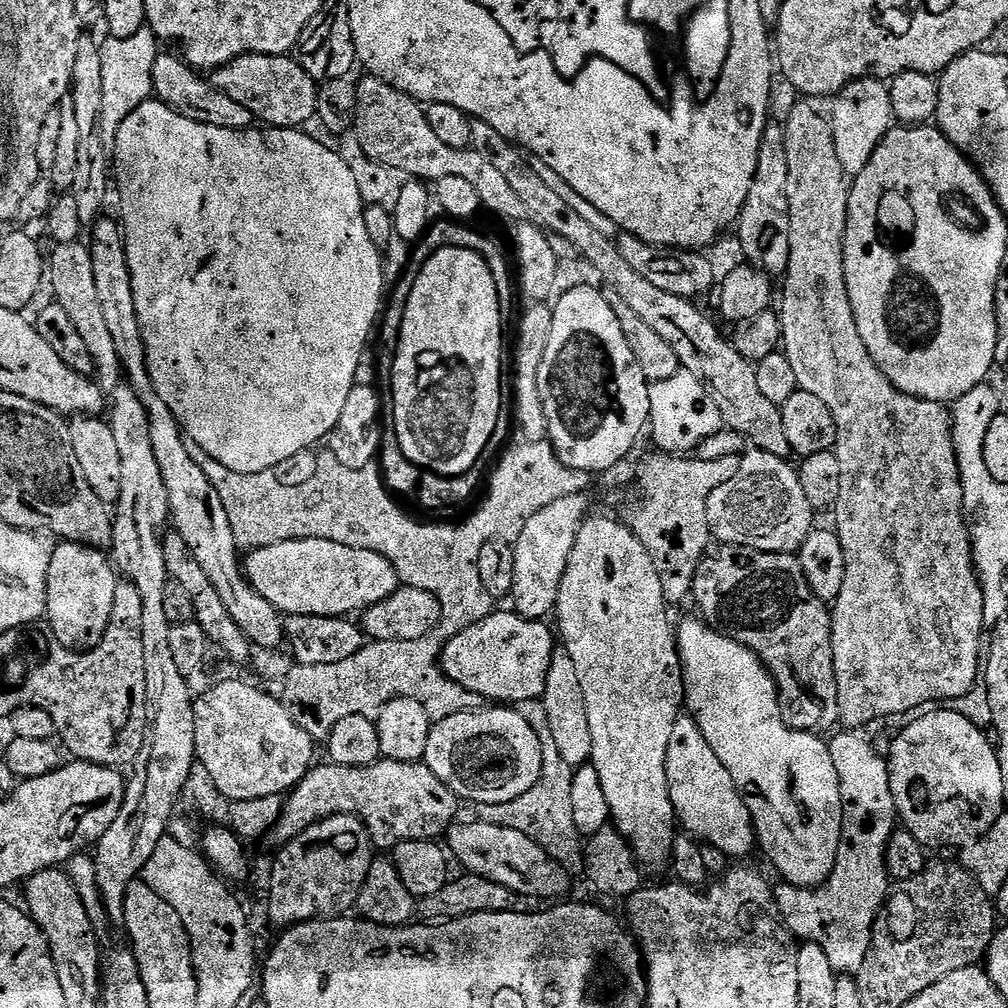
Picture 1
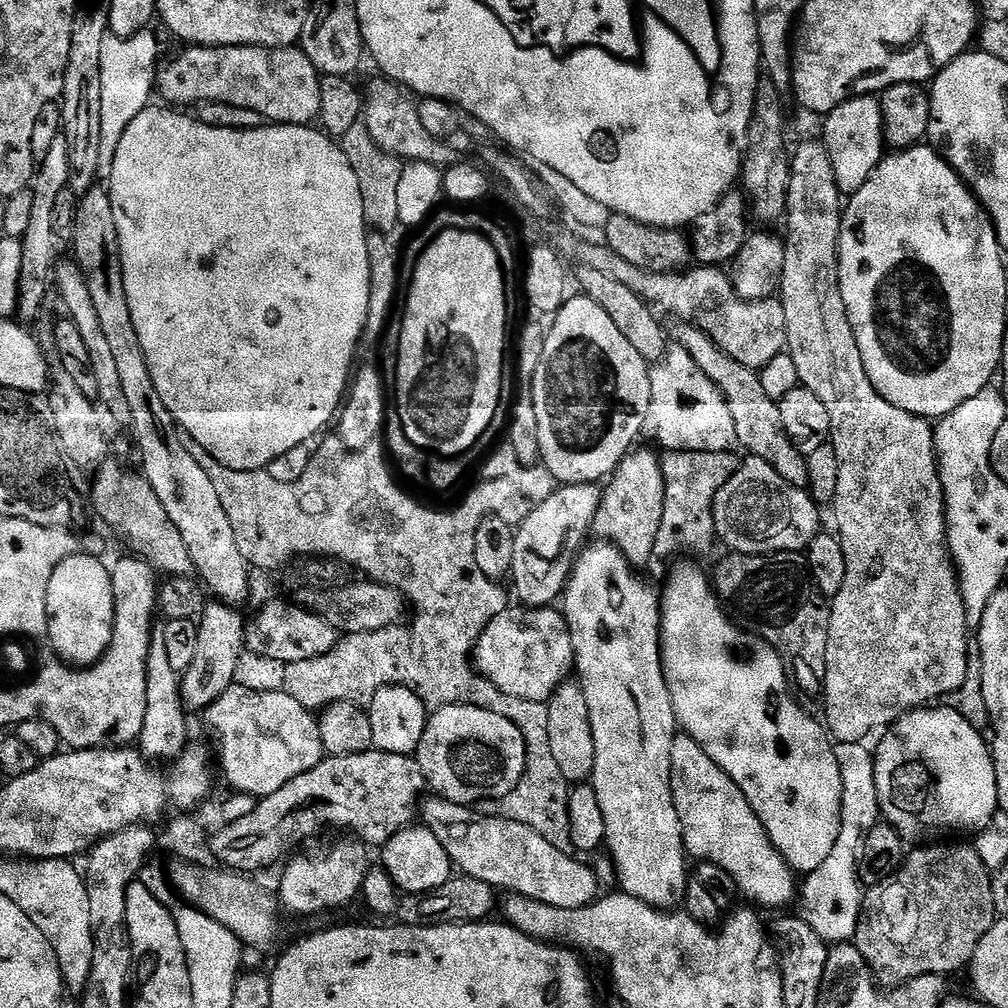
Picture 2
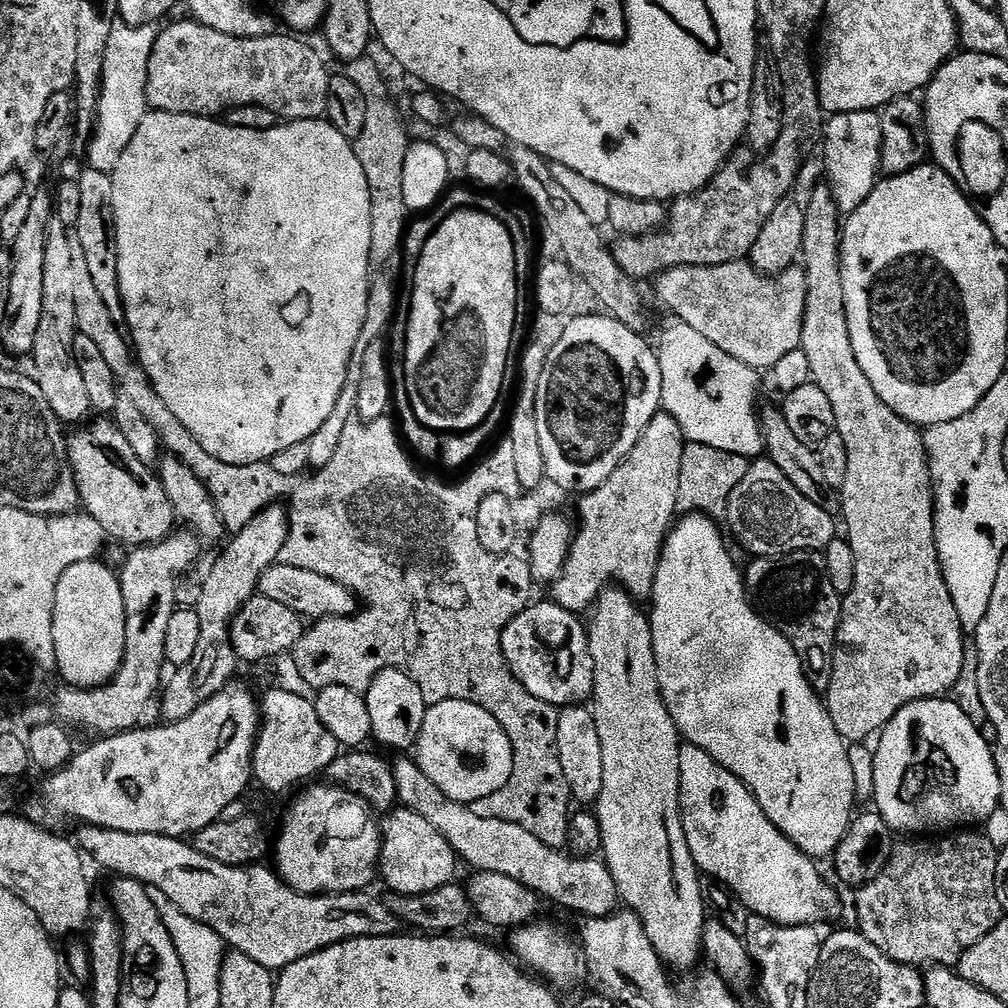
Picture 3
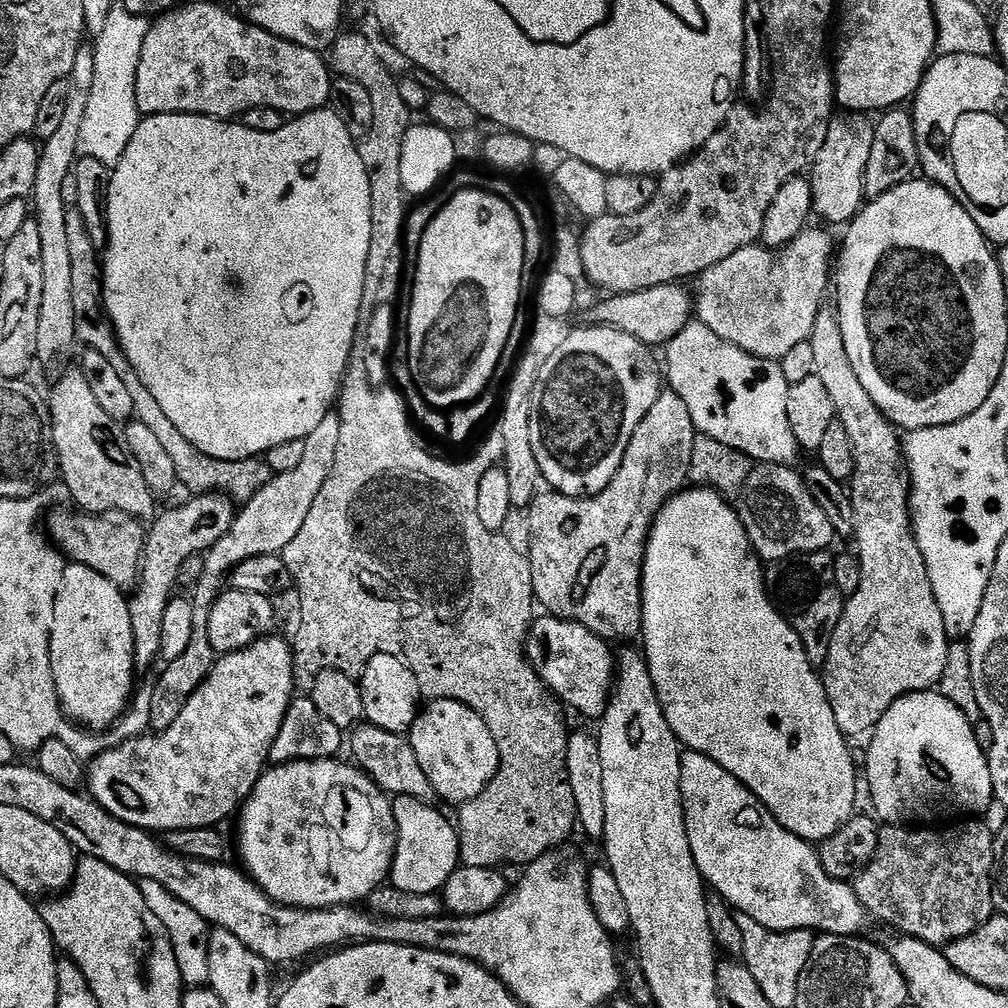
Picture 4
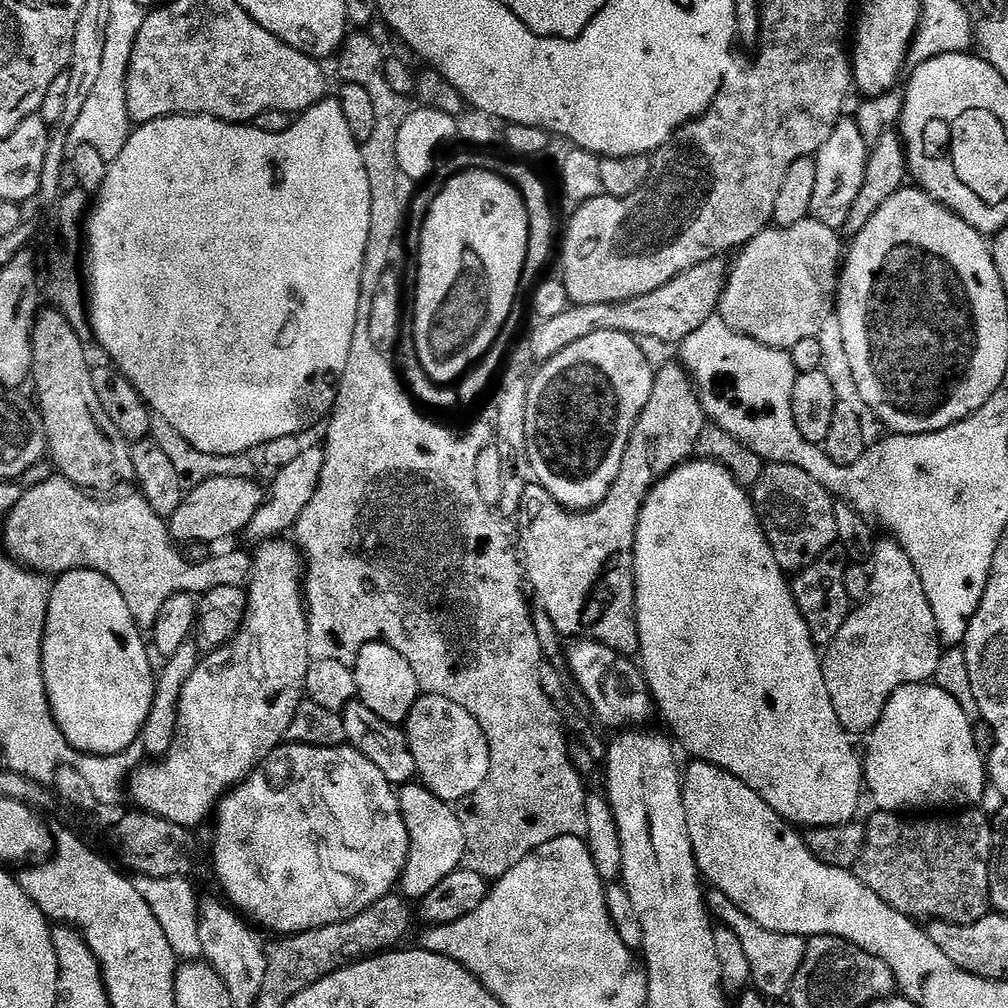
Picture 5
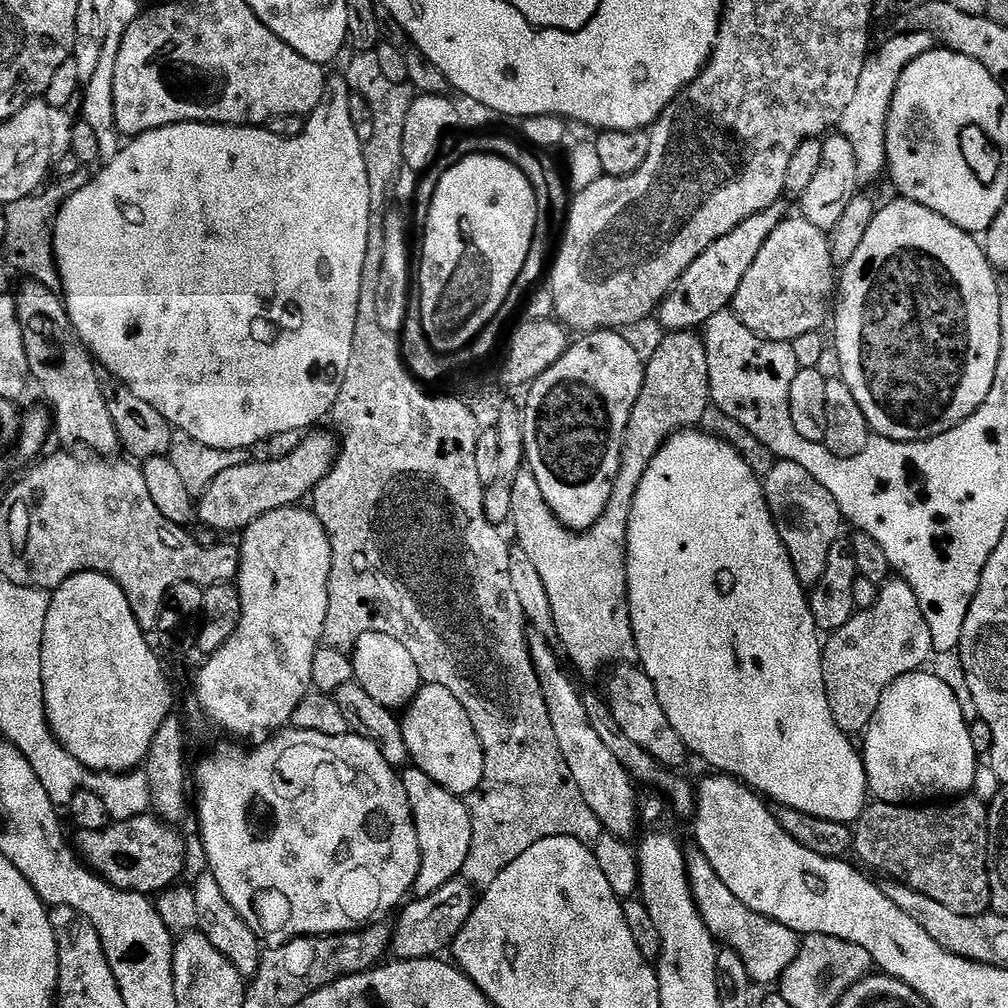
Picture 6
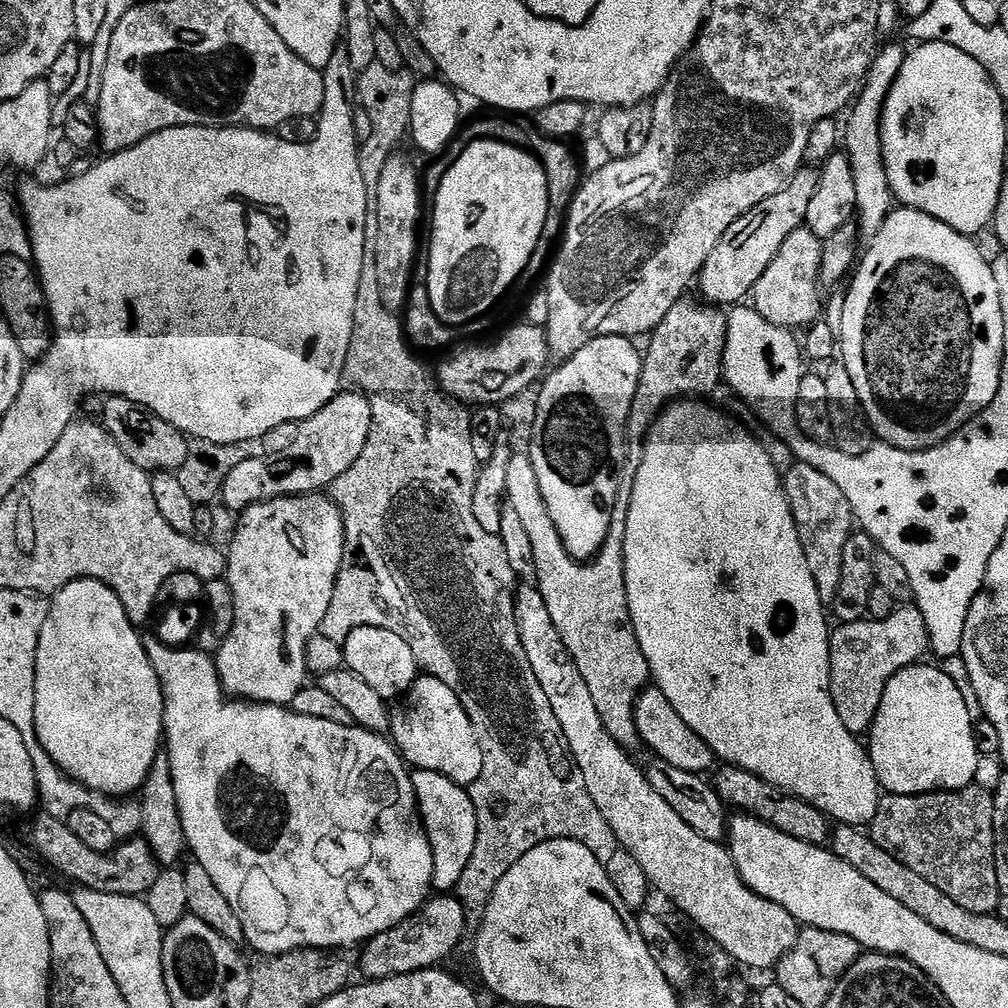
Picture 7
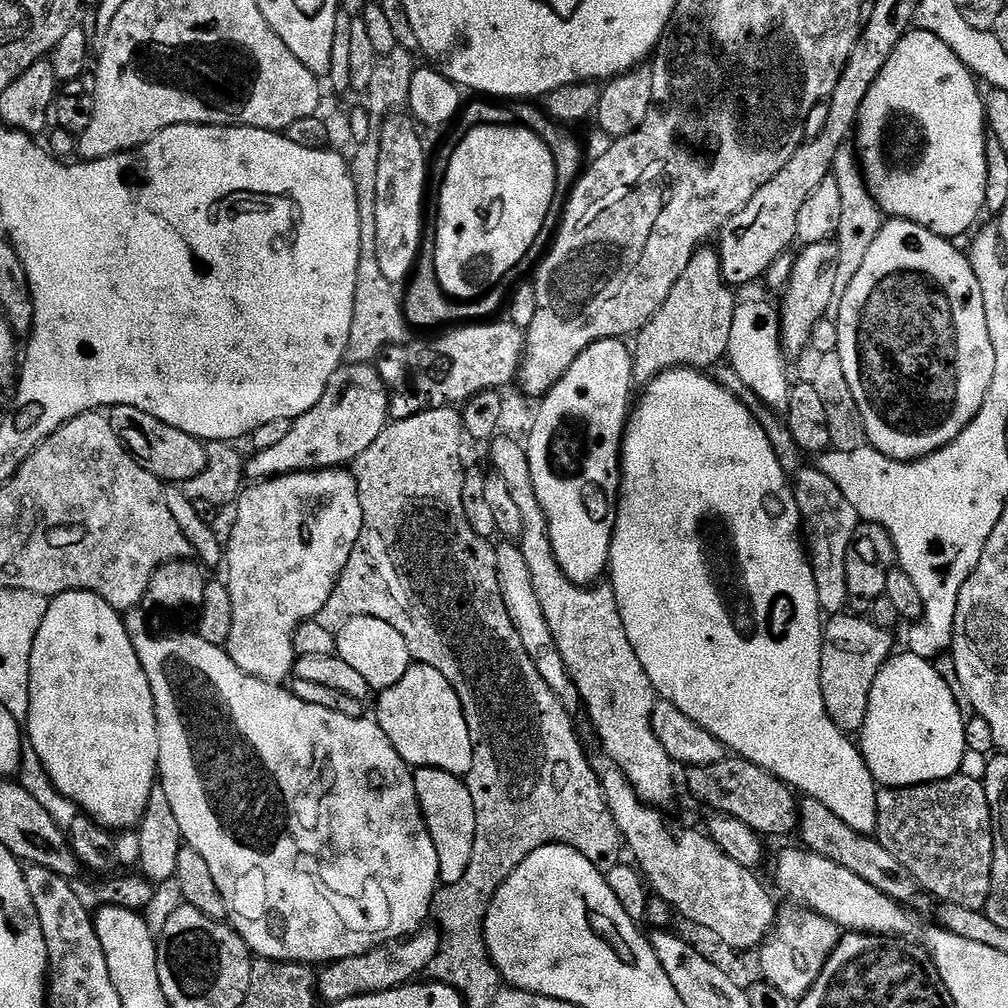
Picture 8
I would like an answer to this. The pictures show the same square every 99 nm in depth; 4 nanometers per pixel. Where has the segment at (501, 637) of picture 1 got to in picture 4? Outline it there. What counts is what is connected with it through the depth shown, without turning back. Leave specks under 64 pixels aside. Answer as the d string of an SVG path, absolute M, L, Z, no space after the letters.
M544 614L533 619L528 633L527 647L536 648L540 644L540 636L544 639L544 661L538 664L538 671L544 684L552 691L557 700L569 709L589 716L593 722L599 721L606 714L608 702L612 698L618 660L610 649L609 641L596 636L586 626L575 624L569 620L559 620L551 614Z

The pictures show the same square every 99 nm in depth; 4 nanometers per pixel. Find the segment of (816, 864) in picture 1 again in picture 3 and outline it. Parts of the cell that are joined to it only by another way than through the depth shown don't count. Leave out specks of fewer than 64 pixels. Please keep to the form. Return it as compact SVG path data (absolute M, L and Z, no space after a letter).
M688 514L683 518L675 521L674 527L669 531L668 538L664 542L664 552L660 555L660 565L650 601L654 658L660 679L660 693L666 702L670 718L674 722L676 731L687 743L706 750L706 754L710 754L714 762L730 770L730 774L734 774L752 791L754 798L762 806L766 818L770 818L770 822L774 822L777 830L787 840L794 842L798 850L813 858L831 857L842 842L842 838L848 833L848 828L854 819L852 807L856 804L858 785L854 778L854 770L850 766L849 745L838 734L821 693L813 690L812 683L808 681L808 675L804 673L804 663L798 658L794 646L790 646L788 639L780 633L779 627L771 619L763 620L759 616L761 613L757 611L754 604L752 609L752 604L748 601L748 592L744 589L744 576L740 573L739 566L732 561L731 554L728 553L728 544L724 541L719 526L716 525L719 523L713 517L703 514Z

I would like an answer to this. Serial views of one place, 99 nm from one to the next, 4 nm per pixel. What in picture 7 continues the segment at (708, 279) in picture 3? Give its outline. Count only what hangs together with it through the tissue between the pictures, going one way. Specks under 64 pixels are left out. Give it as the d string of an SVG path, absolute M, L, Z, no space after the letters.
M806 226L798 227L784 242L766 272L752 288L751 307L757 314L766 318L779 328L789 330L803 329L814 321L821 319L822 300L820 304L820 245L821 237L815 236Z

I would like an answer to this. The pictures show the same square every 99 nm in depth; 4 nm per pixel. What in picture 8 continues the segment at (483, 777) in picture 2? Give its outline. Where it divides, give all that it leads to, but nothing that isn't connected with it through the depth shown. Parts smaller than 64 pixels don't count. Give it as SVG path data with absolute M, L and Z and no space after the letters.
M414 662L408 667L406 674L402 674L400 681L394 682L394 686L379 693L375 700L374 719L376 723L379 724L382 734L390 738L394 750L398 750L398 754L409 766L413 769L441 768L455 776L467 777L470 766L474 762L474 750L470 730L466 726L466 714L462 710L462 702L454 686L450 686L450 682L446 682L446 678L442 678L442 674L434 670L434 666Z

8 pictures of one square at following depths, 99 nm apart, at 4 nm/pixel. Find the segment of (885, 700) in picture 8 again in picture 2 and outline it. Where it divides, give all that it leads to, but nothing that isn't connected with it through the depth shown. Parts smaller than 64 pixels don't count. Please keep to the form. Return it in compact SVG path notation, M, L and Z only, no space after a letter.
M925 706L917 708L915 712L907 712L902 719L896 721L891 728L883 733L884 741L880 749L875 749L874 759L876 762L877 799L884 806L883 819L891 824L905 841L912 842L919 836L928 836L931 832L976 832L983 833L993 827L992 819L1000 808L1000 787L996 781L996 762L992 759L990 744L983 740L981 729L970 726L970 722L962 713L956 711L955 707L936 708L940 706Z

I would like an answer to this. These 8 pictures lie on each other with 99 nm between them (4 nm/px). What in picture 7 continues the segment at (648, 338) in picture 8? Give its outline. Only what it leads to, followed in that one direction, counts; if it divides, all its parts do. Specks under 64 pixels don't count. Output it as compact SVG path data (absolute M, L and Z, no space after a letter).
M691 298L681 300L679 304L674 306L674 310L670 310L670 314L666 314L666 318L662 318L659 326L650 333L650 339L647 341L647 343L649 342L648 349L645 347L642 352L638 390L634 394L634 402L630 406L630 414L628 415L626 436L629 441L643 441L655 424L657 416L669 404L681 398L704 398L707 392L715 390L716 383L721 383L728 318L719 307L707 302L699 303L695 304Z

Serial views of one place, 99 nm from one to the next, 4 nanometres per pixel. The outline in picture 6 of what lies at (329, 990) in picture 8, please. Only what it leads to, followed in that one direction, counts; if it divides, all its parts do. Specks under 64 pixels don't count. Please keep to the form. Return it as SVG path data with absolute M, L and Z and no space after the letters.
M457 878L446 882L442 890L434 890L434 894L426 894L405 903L399 909L395 917L396 924L394 923L392 928L391 955L397 960L426 960L439 957L443 953L440 951L443 948L445 951L451 945L458 930L466 926L466 918L470 918L477 899L472 885L462 878Z

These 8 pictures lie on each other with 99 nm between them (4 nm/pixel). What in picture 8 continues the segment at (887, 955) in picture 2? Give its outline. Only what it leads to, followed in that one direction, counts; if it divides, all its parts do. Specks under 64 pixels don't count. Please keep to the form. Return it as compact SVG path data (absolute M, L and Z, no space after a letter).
M957 774L945 780L935 780L929 784L915 784L909 788L881 787L876 793L876 801L878 802L878 822L876 823L876 831L874 833L875 839L879 840L882 846L886 846L886 850L890 850L890 854L894 854L894 858L898 858L898 862L902 862L902 866L906 866L906 870L910 870L910 874L914 877L917 885L919 885L923 891L925 888L930 895L937 896L937 901L945 904L953 904L954 906L962 906L966 910L978 910L982 912L987 909L988 899L992 893L992 855L994 854L994 838L992 837L990 802L986 798L983 780L966 778L965 776Z

